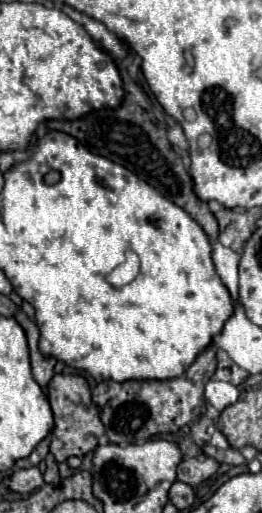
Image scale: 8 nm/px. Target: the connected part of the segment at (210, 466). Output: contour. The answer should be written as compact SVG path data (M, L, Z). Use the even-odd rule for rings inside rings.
M204 457L204 459L184 459L178 465L178 479L190 487L200 487L206 479L210 479L218 471L220 463Z

